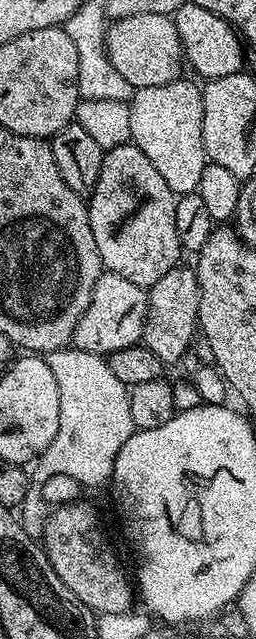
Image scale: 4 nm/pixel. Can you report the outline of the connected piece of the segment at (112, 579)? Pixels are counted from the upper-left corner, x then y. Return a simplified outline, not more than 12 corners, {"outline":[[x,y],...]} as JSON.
{"outline":[[84,501],[49,514],[42,546],[97,616],[133,610],[124,572]]}

